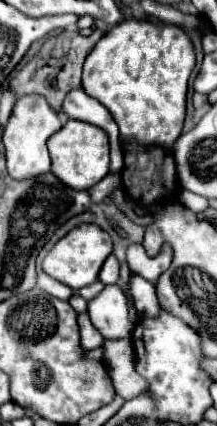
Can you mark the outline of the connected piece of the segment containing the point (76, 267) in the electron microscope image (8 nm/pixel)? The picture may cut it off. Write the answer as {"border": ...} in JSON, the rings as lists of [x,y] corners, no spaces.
{"border":[[[81,224],[81,226],[73,228],[71,232],[67,232],[67,234],[51,248],[51,252],[43,258],[43,270],[45,270],[51,278],[67,284],[69,288],[79,290],[79,288],[89,286],[89,284],[93,284],[93,282],[97,280],[101,266],[103,266],[105,258],[107,258],[111,252],[113,252],[113,242],[111,242],[111,236],[109,236],[105,230],[101,230],[101,228],[95,226],[95,224]]]}

